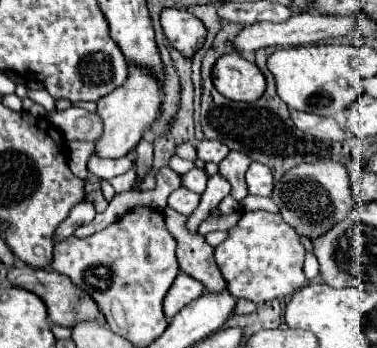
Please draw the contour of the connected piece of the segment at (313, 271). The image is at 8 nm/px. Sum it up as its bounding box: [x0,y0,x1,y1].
[305,250,319,280]

